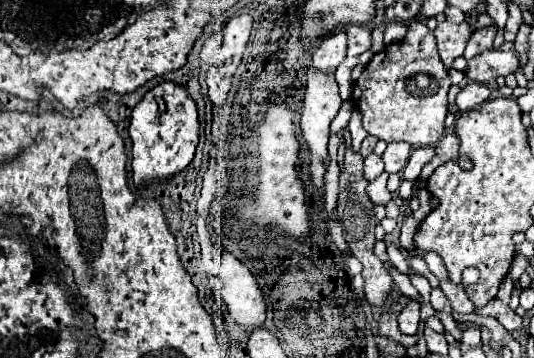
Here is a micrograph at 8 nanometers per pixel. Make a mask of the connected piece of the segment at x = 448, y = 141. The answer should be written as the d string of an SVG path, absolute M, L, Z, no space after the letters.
M446 134L438 144L436 144L436 156L422 168L422 174L420 174L420 180L428 180L430 174L442 166L444 162L448 160L454 160L458 158L458 148L460 148L460 140L456 134Z

